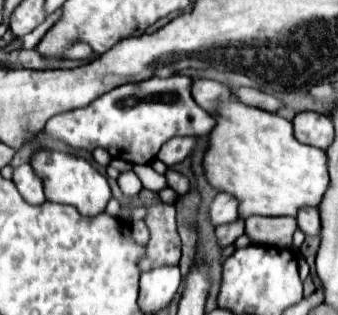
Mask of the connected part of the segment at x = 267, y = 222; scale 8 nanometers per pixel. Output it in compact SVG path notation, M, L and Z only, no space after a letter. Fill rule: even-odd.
M251 216L245 220L245 234L251 238L253 244L283 246L293 250L295 228L297 228L297 220L287 216L277 216L277 218Z

